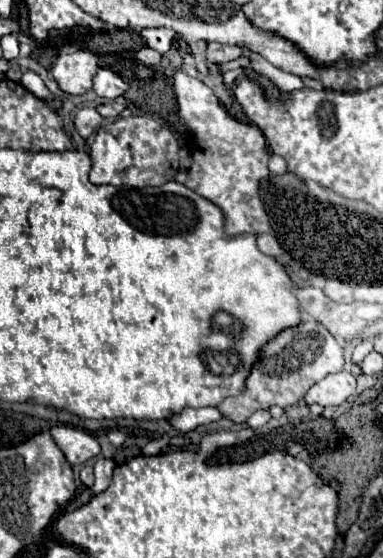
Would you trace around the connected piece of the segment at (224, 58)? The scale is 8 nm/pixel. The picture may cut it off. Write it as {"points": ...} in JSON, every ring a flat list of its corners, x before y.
{"points":[[208,43,206,59,210,63,228,63,232,59,238,59,242,55,242,49,236,45,220,45,220,43]]}

